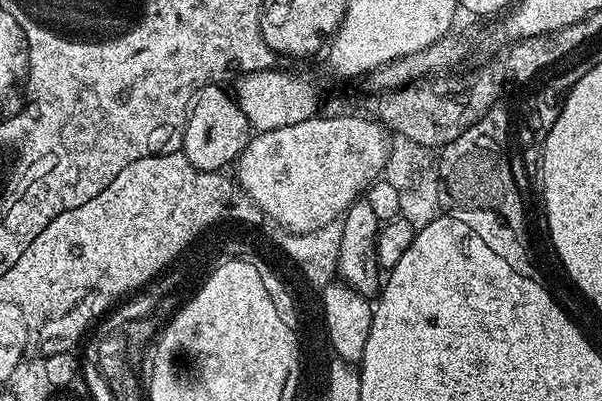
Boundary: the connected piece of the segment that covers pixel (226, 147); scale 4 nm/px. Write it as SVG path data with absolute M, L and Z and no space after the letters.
M211 85L198 92L186 116L181 152L198 170L221 172L237 160L251 138L250 121L240 109L238 100L225 86Z

